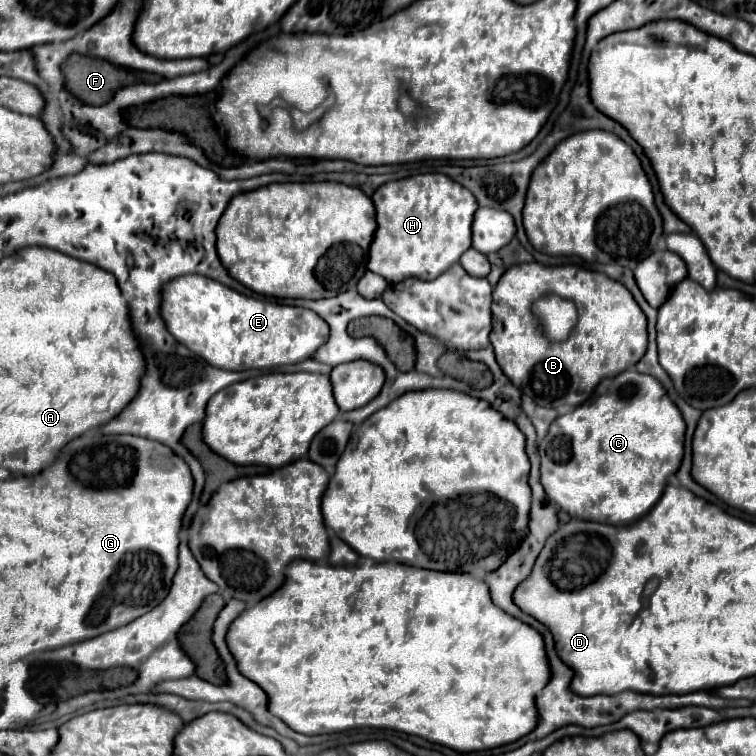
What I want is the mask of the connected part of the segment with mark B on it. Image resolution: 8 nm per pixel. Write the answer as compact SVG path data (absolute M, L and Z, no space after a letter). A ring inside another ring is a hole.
M536 261L508 267L492 293L490 343L504 375L542 407L578 407L592 395L600 379L634 367L646 351L646 315L632 293L604 273L580 265L546 267ZM546 293L572 299L580 319L566 341L552 343L536 331L532 303Z

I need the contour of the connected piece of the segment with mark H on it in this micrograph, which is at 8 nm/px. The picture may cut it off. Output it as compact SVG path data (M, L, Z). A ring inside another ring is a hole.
M420 173L390 181L372 195L376 207L376 233L370 245L368 271L382 275L388 283L408 277L436 279L472 245L472 219L478 203L474 195L442 173Z

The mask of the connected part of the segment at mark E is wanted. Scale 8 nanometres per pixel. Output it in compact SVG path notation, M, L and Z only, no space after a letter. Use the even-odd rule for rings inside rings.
M198 273L180 275L164 285L160 315L166 323L166 329L176 337L178 343L188 347L192 353L200 355L214 367L228 371L274 369L282 365L294 365L310 359L316 347L320 347L320 343L326 343L328 339L328 325L314 311L252 299Z

